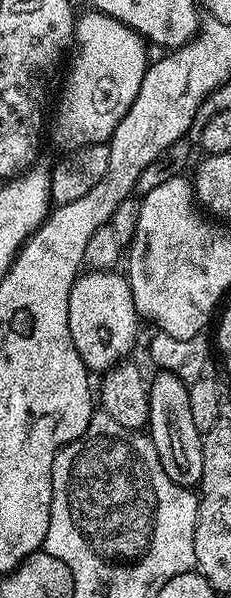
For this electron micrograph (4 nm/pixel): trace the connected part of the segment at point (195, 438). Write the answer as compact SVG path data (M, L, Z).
M165 370L157 373L155 380L148 384L150 393L150 419L148 435L156 446L156 454L164 466L164 474L172 482L183 486L194 486L201 481L204 470L202 457L203 433L196 430L196 422L192 422L192 410L188 403L187 381L180 379L173 372Z

